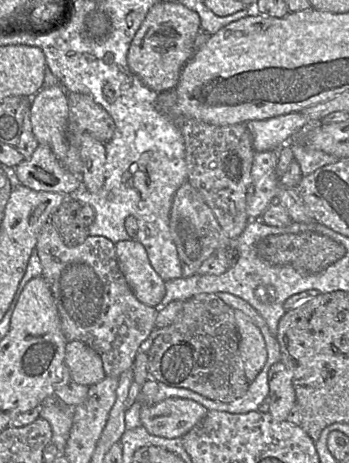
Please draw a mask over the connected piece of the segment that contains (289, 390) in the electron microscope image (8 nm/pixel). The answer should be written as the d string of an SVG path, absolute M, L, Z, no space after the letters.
M282 361L271 366L268 372L270 414L278 421L286 421L296 405L296 393L291 373Z

